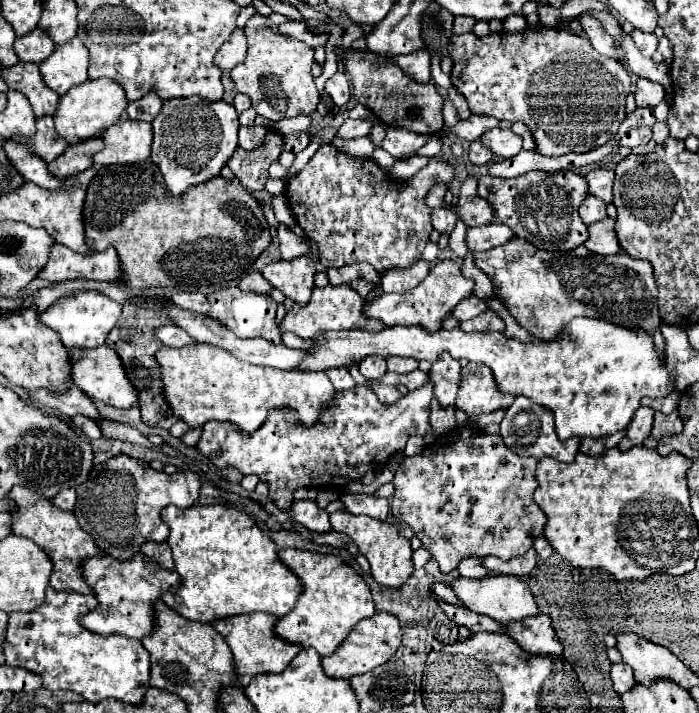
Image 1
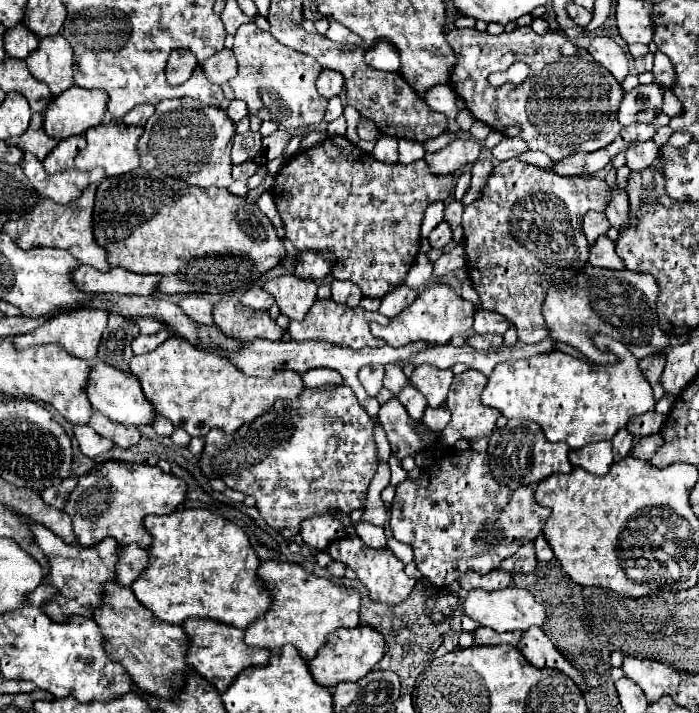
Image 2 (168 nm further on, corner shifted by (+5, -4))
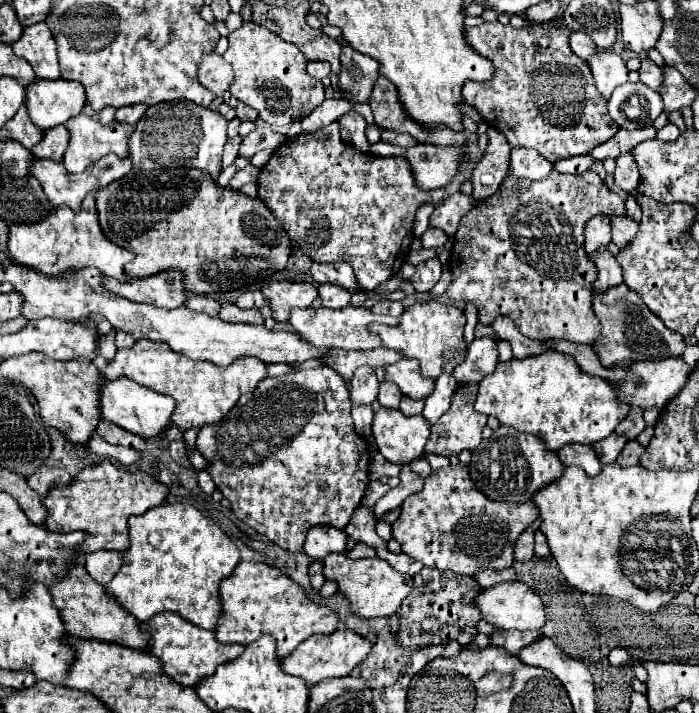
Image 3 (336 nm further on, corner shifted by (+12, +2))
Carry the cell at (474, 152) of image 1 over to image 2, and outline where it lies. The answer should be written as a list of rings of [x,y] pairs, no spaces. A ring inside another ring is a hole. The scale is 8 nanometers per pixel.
[[[477,159],[477,161],[471,165],[471,177],[473,177],[473,181],[471,181],[471,189],[469,189],[467,195],[463,197],[463,203],[465,203],[465,205],[477,201],[477,199],[483,195],[483,187],[485,187],[491,171],[493,171],[493,165],[491,165],[489,159]]]

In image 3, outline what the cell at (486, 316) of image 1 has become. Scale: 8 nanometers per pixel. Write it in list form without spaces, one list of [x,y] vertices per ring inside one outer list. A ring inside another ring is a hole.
[[[480,337],[474,339],[472,345],[468,347],[468,355],[456,367],[454,377],[458,383],[480,383],[480,379],[484,379],[494,371],[496,363],[498,363],[496,339]]]

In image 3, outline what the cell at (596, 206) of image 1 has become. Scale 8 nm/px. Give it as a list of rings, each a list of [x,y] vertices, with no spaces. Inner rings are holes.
[[[596,215],[592,219],[588,219],[588,225],[584,227],[584,249],[588,255],[596,253],[598,247],[608,245],[612,235],[610,235],[610,217],[608,215]]]

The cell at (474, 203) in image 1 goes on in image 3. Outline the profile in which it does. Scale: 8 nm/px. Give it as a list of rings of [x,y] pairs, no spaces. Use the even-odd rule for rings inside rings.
[[[454,193],[434,209],[434,213],[430,215],[430,227],[440,227],[448,237],[454,237],[460,219],[470,211],[472,205],[472,197],[464,193]]]

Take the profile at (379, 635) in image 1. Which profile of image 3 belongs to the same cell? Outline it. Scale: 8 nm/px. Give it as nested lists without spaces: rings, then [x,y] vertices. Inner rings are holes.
[[[338,629],[332,635],[312,635],[308,641],[300,643],[296,651],[292,651],[292,655],[282,659],[282,669],[288,675],[300,677],[306,681],[306,685],[316,685],[322,679],[328,677],[346,677],[352,673],[352,669],[362,663],[366,659],[370,651],[370,643],[368,639],[364,639],[362,635],[356,635],[354,631],[348,629]]]

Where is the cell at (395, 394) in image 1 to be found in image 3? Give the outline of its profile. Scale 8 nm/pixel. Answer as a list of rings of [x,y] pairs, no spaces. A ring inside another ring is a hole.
[[[382,407],[374,413],[372,435],[386,461],[404,465],[424,453],[430,423],[422,415],[406,417],[400,411],[388,411]]]

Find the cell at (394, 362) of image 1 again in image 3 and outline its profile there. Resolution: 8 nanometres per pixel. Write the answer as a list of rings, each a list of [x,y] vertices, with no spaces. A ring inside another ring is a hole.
[[[382,381],[380,383],[380,393],[378,393],[378,401],[382,407],[388,407],[388,409],[398,409],[398,403],[400,403],[400,389],[396,387],[396,383],[388,383],[388,381]]]

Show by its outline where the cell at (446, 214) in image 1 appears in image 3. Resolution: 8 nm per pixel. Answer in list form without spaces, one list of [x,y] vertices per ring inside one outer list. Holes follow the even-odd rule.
[[[428,227],[424,231],[424,235],[422,235],[422,247],[438,249],[438,247],[442,247],[446,243],[446,239],[448,239],[448,235],[444,235],[444,231],[440,231],[436,227]]]

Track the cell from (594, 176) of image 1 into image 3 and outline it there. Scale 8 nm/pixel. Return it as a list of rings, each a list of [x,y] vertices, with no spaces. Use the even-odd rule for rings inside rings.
[[[614,215],[610,219],[612,219],[612,241],[618,247],[626,247],[638,231],[638,223],[628,215]]]

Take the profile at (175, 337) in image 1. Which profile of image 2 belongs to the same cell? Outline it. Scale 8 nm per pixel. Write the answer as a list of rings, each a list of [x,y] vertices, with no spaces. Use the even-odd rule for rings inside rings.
[[[159,333],[159,337],[143,337],[143,335],[137,335],[133,341],[131,341],[131,349],[135,355],[143,355],[143,353],[151,353],[155,351],[169,335],[167,333]]]

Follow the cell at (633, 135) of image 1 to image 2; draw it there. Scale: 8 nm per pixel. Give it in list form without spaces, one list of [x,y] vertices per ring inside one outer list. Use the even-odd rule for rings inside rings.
[[[645,141],[641,145],[633,145],[625,155],[627,155],[627,163],[625,165],[629,167],[631,173],[635,173],[635,171],[649,169],[653,165],[653,161],[659,155],[659,147],[653,141]]]

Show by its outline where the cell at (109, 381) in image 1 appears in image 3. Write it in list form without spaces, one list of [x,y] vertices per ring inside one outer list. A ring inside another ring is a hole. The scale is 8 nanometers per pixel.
[[[124,377],[114,381],[104,381],[104,387],[100,387],[102,417],[136,435],[142,437],[160,435],[170,425],[172,411],[174,411],[174,399],[168,399],[168,395],[158,395],[156,391],[148,391],[146,387],[140,387],[138,383],[132,383],[130,379]]]

